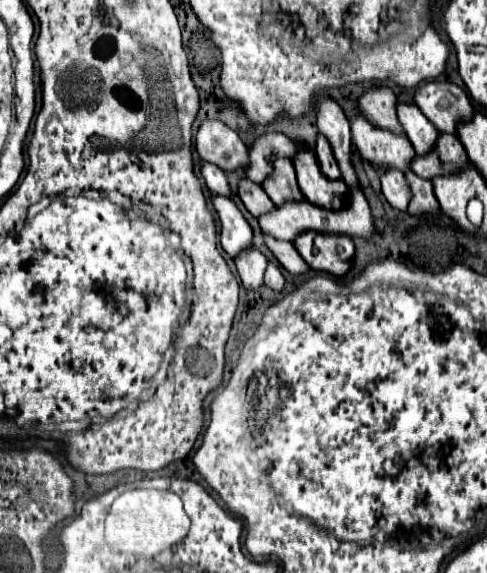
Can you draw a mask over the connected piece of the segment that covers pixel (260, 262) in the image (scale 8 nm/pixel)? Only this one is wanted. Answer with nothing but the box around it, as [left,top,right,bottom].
[234,247,268,289]

